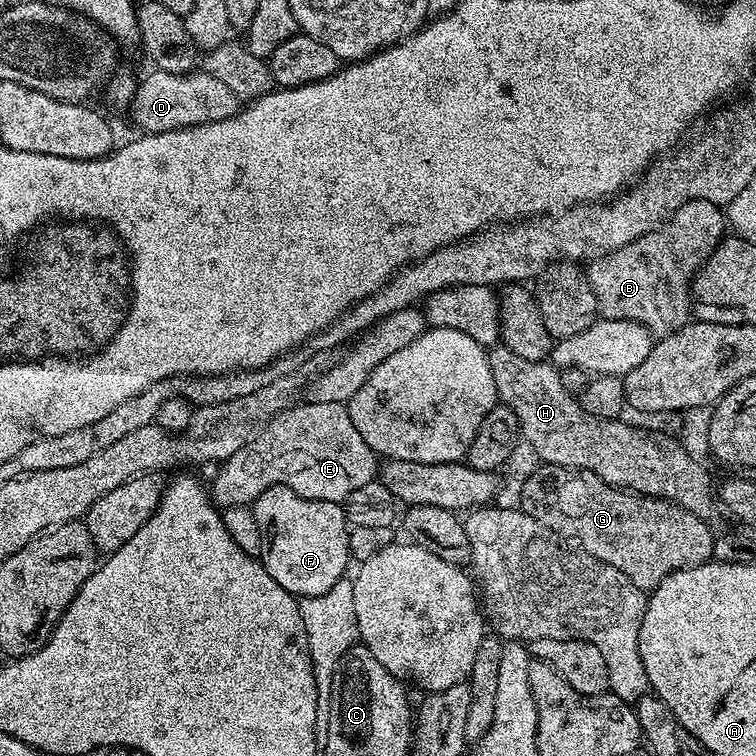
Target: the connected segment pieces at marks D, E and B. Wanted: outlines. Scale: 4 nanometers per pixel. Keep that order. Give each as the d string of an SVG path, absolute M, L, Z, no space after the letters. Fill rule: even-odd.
M152 70L149 73L144 81L141 79L137 83L136 95L130 105L132 120L140 127L141 133L186 130L190 126L218 122L222 118L232 118L242 107L234 90L229 90L209 72L193 70L186 74L166 74Z
M314 400L297 403L275 416L252 437L252 441L242 446L242 450L238 450L238 454L223 461L216 470L216 477L210 483L210 495L221 509L251 506L255 500L268 493L270 486L279 484L302 494L302 498L339 504L347 501L354 490L359 490L371 480L377 479L378 460L372 448L366 446L362 434L358 434L354 422L350 422L350 414L345 405Z
M691 200L659 228L591 261L586 271L599 315L640 323L656 338L686 326L694 316L692 282L725 235L725 209L714 202Z

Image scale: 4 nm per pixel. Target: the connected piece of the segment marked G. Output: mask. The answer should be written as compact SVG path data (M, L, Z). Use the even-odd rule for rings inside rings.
M545 463L537 467L525 478L524 485L520 488L519 511L530 514L534 522L542 522L542 526L559 536L561 541L571 542L587 556L614 566L614 570L626 574L626 578L630 578L634 586L651 590L678 570L693 568L712 560L714 532L708 529L709 521L703 520L698 514L668 500L639 496L627 488L616 488L585 468L567 468L564 465Z

